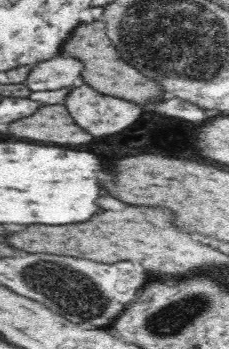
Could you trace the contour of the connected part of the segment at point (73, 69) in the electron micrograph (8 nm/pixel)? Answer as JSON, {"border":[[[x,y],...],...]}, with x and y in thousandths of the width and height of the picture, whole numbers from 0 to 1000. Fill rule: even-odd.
{"border":[[[231,166],[162,183],[127,206],[109,241],[144,264],[258,258],[258,252],[310,246],[354,201],[362,201],[362,178],[328,166]]]}

